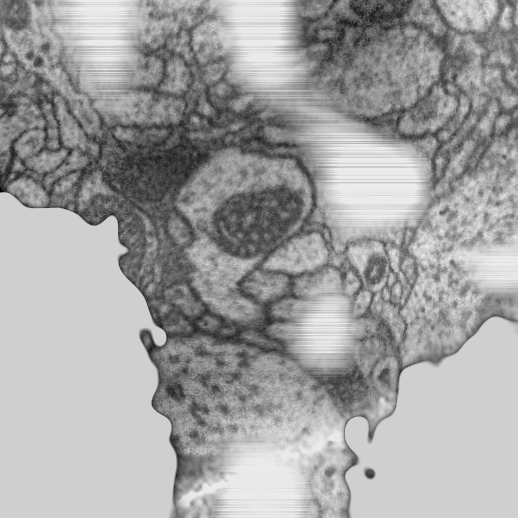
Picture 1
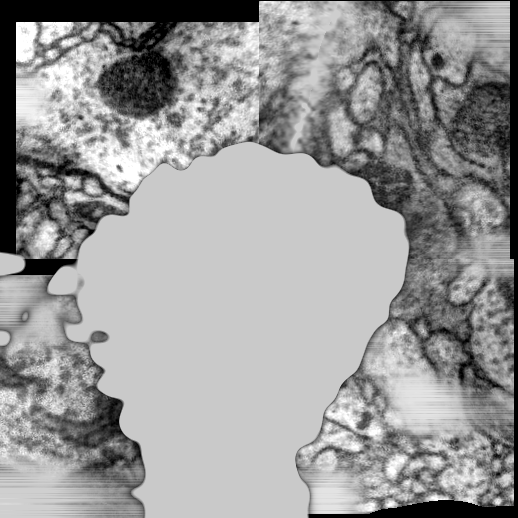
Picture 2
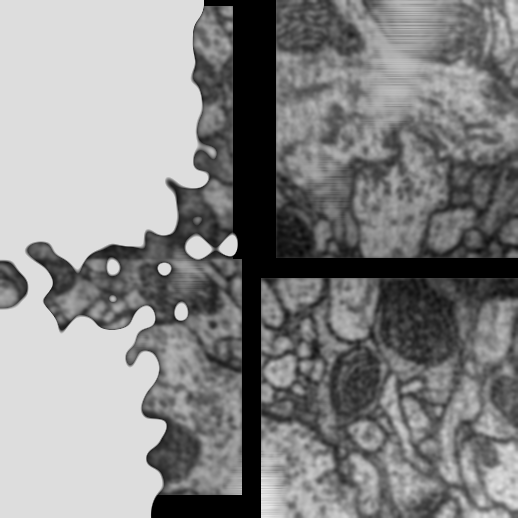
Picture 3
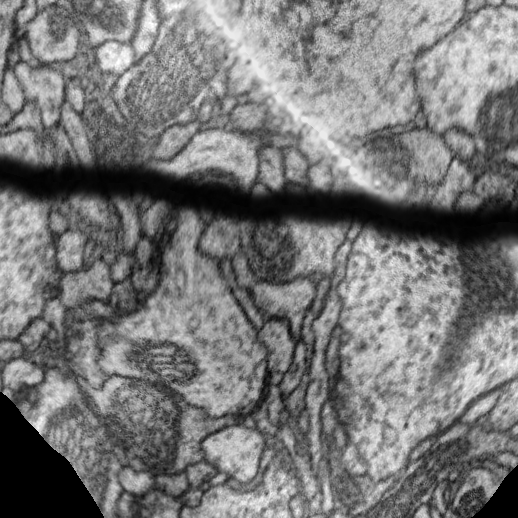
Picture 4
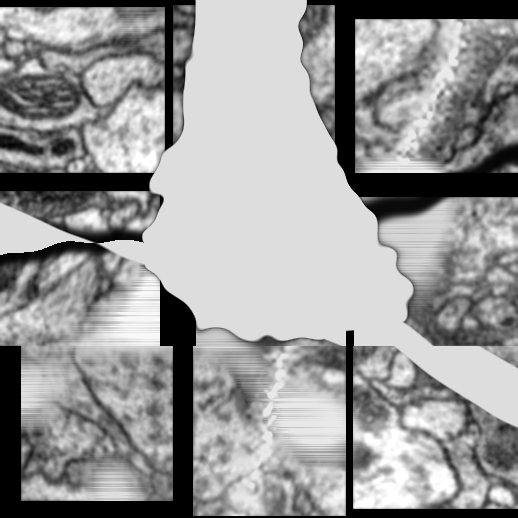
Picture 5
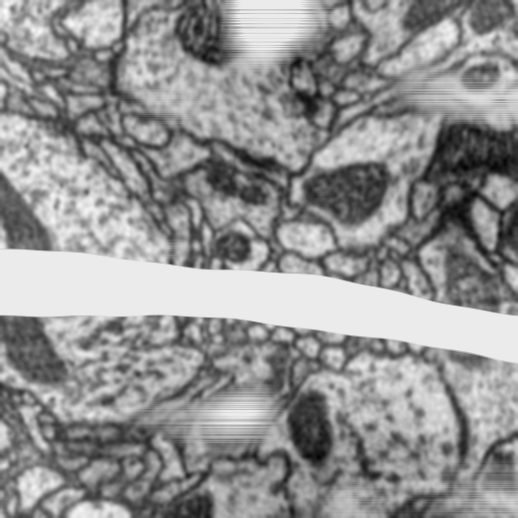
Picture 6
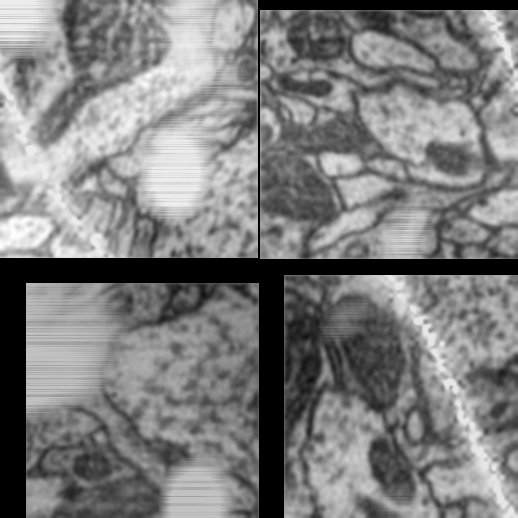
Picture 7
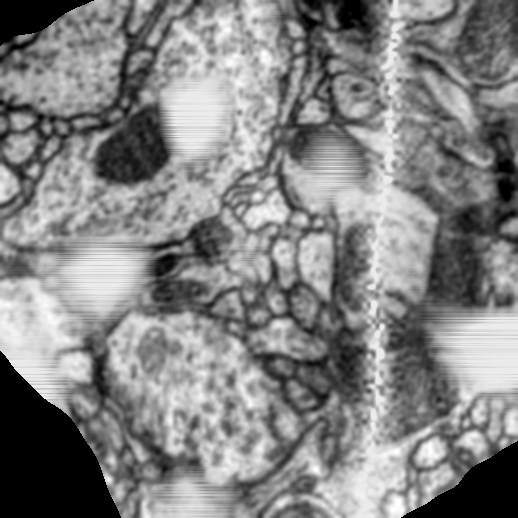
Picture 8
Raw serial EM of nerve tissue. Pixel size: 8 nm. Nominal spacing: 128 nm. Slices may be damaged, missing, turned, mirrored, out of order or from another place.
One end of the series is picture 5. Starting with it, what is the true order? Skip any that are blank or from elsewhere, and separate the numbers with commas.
5, 7, 6, 4, 1, 8, 2, 3

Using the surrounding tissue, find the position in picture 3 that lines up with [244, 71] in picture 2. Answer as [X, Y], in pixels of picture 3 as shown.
[286, 492]

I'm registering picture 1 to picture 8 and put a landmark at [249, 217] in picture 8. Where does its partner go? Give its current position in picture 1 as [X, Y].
[381, 289]

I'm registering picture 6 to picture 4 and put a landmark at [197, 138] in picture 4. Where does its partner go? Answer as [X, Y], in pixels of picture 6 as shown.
[400, 227]

